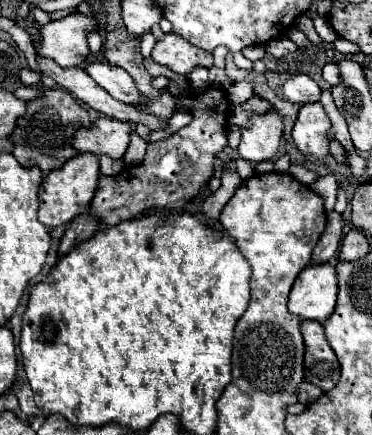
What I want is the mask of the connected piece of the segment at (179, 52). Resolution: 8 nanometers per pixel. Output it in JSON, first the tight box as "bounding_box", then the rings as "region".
{"bounding_box":[152,32,214,76],"region":[[[174,32],[164,34],[156,42],[152,50],[152,60],[184,76],[190,74],[192,68],[198,68],[198,66],[210,68],[214,64],[210,52],[196,48],[194,44],[188,44],[188,40],[184,40],[182,36],[176,36]]]}

